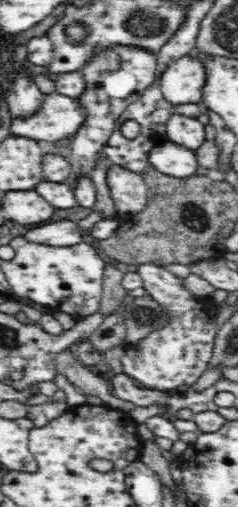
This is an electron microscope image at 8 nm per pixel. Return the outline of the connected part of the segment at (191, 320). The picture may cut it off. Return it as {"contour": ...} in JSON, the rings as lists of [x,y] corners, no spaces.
{"contour":[[[139,265],[137,274],[142,278],[147,294],[168,309],[170,320],[160,331],[150,332],[142,341],[125,347],[126,355],[121,360],[123,374],[152,391],[164,392],[182,384],[194,385],[206,370],[215,348],[218,328],[212,311],[214,299],[192,294],[181,278],[160,265]]]}

